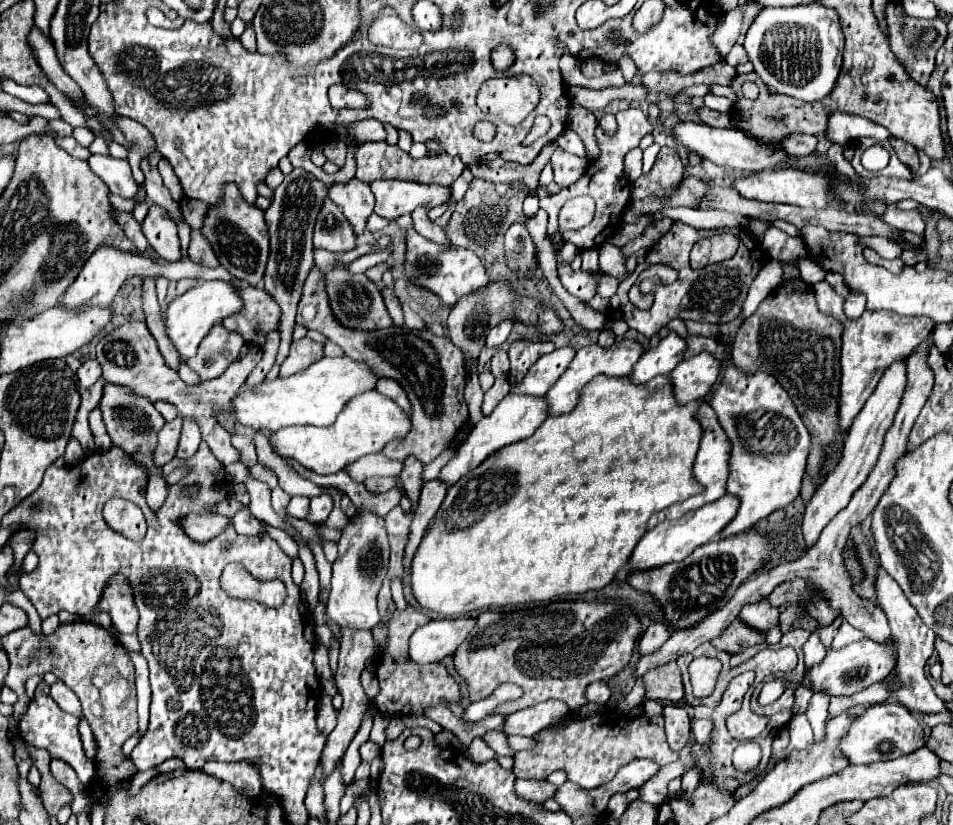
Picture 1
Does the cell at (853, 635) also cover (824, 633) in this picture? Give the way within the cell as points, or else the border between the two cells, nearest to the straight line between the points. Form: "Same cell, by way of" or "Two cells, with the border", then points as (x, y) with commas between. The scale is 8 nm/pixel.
Two cells, with the border (831, 647), (834, 637), (836, 636), (837, 630), (841, 627), (843, 620)

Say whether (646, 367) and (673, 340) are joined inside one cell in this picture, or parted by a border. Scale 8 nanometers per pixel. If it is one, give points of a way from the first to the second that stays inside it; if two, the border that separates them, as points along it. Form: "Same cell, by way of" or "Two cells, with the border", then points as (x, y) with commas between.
Same cell, by way of (650, 362)

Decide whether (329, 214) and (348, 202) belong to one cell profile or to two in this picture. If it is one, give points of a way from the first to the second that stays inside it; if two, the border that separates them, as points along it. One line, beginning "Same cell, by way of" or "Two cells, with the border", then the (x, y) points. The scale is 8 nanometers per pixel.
Two cells, with the border (328, 197), (339, 206), (345, 218), (351, 223), (356, 237)

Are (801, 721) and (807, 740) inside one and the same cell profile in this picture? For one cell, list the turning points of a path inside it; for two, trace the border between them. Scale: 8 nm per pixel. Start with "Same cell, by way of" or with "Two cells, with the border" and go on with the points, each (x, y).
Same cell, by way of (801, 731)

